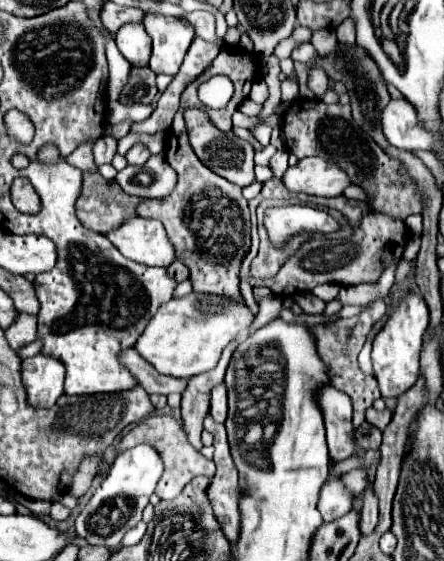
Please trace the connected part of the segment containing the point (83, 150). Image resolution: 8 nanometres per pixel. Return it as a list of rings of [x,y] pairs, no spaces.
[[[95,140],[85,142],[83,146],[79,146],[71,156],[67,156],[67,162],[69,162],[71,166],[79,168],[81,172],[91,172],[91,170],[95,172],[95,170],[97,170],[97,164],[93,162],[93,152],[91,152],[93,142],[95,142]]]

